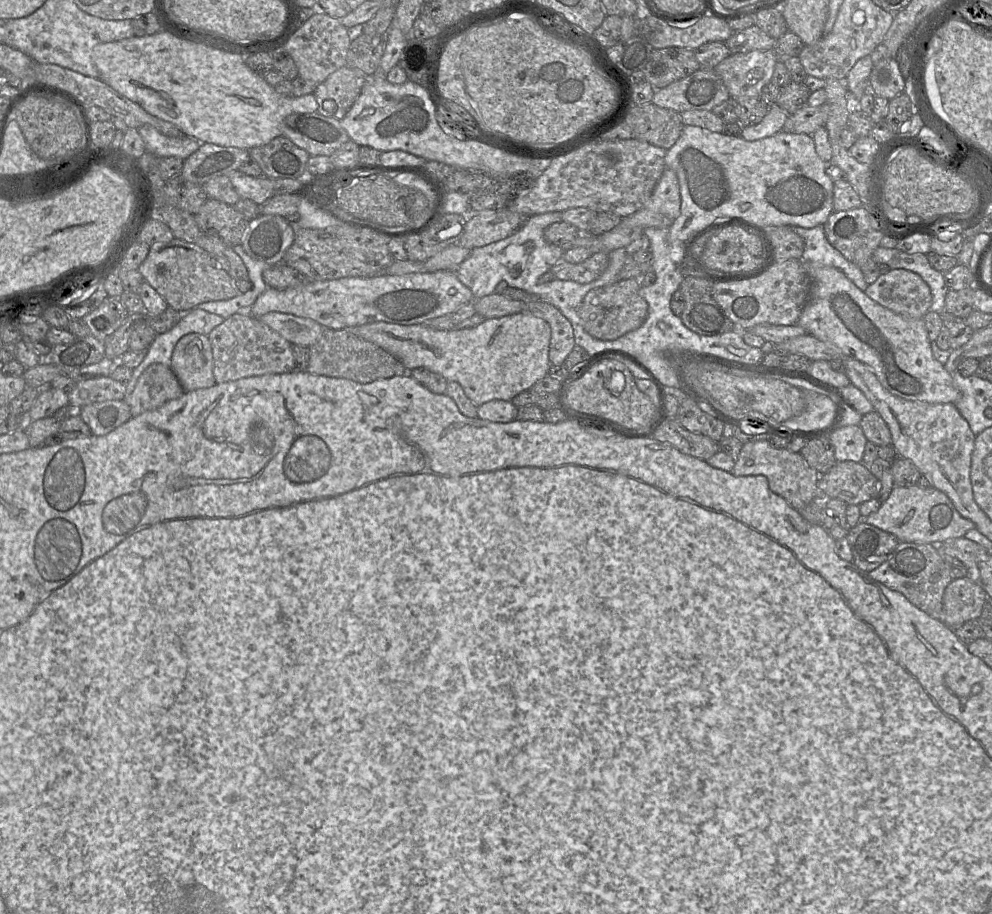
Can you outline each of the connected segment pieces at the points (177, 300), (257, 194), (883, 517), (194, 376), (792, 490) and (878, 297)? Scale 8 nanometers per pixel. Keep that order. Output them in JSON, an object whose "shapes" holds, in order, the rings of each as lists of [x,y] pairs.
{"shapes":[[[[174,238],[168,243],[150,246],[148,256],[138,271],[168,306],[180,313],[186,313],[204,302],[228,300],[242,294],[236,288],[235,280],[207,251],[181,239]]],[[[236,170],[228,175],[240,198],[254,201],[262,206],[273,196],[273,180],[265,177],[251,177]]],[[[894,486],[879,510],[861,520],[894,535],[899,542],[942,544],[964,537],[976,525],[961,516],[949,497],[934,487]]],[[[189,333],[178,340],[172,354],[171,369],[185,392],[214,386],[213,366],[208,336]]],[[[770,440],[744,443],[735,461],[732,474],[735,476],[765,476],[768,479],[769,488],[795,508],[804,507],[820,495],[818,488],[820,475],[807,465],[802,455],[787,448],[776,447]]],[[[890,269],[864,292],[885,308],[914,318],[923,318],[932,304],[928,284],[920,275],[906,269]]]]}

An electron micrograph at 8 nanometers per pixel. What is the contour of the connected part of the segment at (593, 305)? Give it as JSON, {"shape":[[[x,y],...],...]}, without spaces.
{"shape":[[[627,279],[589,291],[578,308],[584,330],[596,339],[609,341],[639,328],[648,315],[648,304],[640,295],[640,288],[638,279]]]}

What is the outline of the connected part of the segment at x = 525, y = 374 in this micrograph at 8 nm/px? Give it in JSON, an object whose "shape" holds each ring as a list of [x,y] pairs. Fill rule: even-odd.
{"shape":[[[528,312],[485,319],[475,327],[465,329],[437,330],[426,323],[404,325],[374,322],[356,326],[351,331],[398,358],[407,372],[419,367],[427,368],[433,373],[442,375],[448,382],[459,383],[466,396],[477,407],[492,400],[511,401],[516,395],[532,388],[539,380],[546,377],[551,365],[550,326],[545,320]]]}

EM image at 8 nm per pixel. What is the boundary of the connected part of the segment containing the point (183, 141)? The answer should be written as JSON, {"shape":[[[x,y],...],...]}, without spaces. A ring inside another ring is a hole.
{"shape":[[[149,125],[141,126],[138,129],[150,156],[156,158],[179,157],[182,160],[187,159],[196,152],[201,143],[188,136],[169,137]]]}

